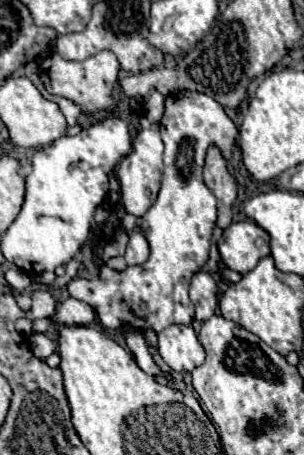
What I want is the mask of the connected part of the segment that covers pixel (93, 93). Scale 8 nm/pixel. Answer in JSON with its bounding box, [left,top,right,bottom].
[41,52,119,112]

